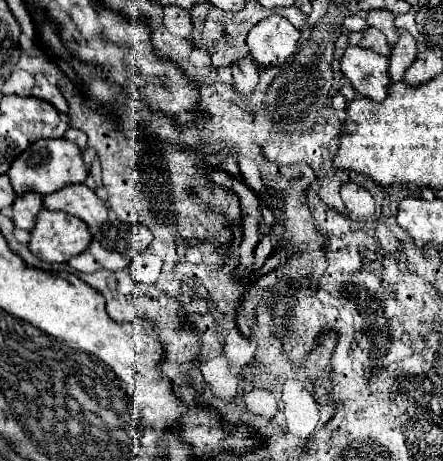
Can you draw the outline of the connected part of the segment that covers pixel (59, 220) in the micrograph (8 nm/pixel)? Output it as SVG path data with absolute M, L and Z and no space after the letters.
M42 208L28 244L30 252L44 262L68 262L90 246L90 232L84 222L62 210Z

